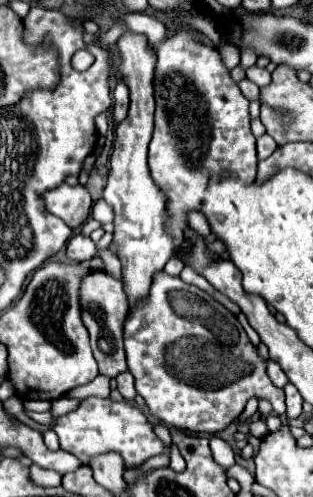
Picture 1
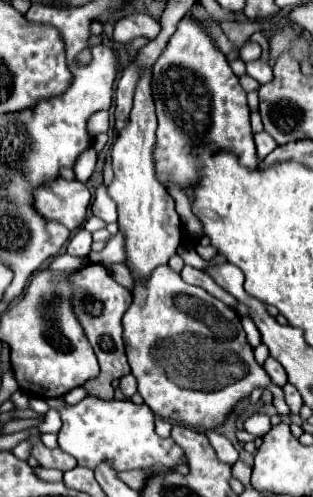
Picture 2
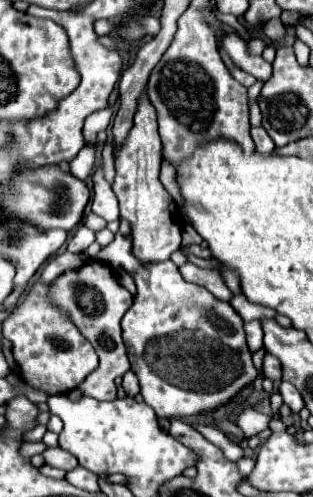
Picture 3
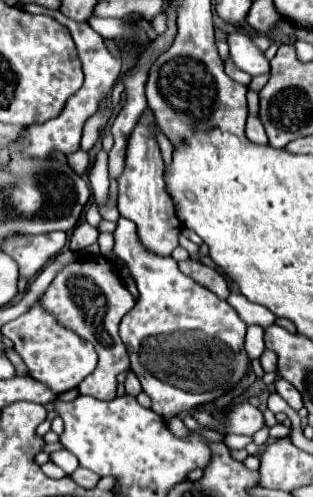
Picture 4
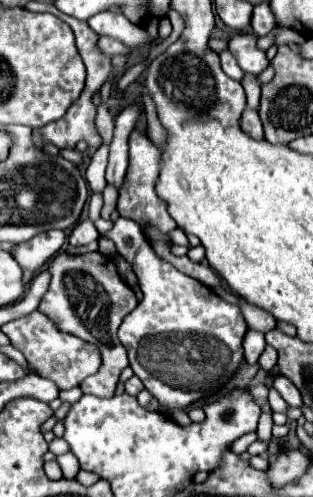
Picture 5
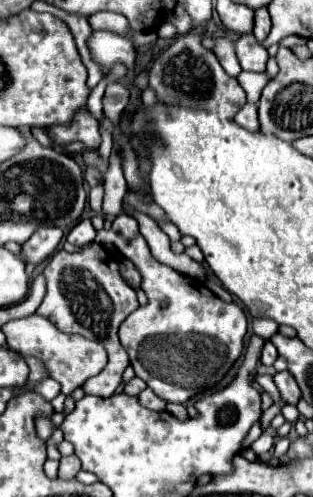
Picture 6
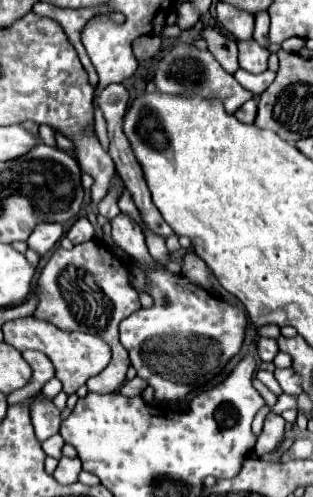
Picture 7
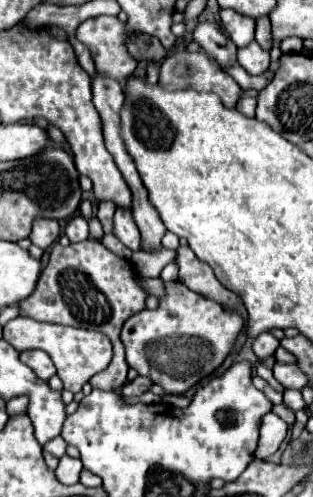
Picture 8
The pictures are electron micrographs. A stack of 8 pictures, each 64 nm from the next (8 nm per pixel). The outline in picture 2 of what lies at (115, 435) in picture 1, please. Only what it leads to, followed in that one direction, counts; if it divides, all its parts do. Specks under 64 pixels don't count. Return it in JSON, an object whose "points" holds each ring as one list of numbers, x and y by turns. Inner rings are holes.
{"points":[[86,396,78,404,66,404,64,398,50,398,50,408,56,408,62,418,62,428,58,432,58,444,64,452,72,454,80,466,96,468,102,462,108,462,116,472,122,470,148,470,146,480,174,472,178,464,186,464,184,450,172,438,160,438,154,430,154,412,146,404,134,404,132,400,100,400,94,396]]}

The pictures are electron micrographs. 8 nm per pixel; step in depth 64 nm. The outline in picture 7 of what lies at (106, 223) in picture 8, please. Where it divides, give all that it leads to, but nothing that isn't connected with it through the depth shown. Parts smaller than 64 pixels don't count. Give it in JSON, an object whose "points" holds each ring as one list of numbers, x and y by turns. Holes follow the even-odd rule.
{"points":[[116,178,116,184,114,184,112,192,108,192,108,196,98,204,98,212,104,218,112,220,120,212,120,208,118,208,118,196,120,196,120,192,122,192,122,182,120,182,120,178]]}

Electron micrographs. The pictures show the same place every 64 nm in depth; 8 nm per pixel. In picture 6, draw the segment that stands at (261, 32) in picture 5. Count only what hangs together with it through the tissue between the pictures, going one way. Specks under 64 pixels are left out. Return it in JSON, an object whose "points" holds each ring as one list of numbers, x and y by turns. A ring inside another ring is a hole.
{"points":[[258,8,254,16,254,36,258,42,264,42,264,38,270,32,270,16,266,8]]}

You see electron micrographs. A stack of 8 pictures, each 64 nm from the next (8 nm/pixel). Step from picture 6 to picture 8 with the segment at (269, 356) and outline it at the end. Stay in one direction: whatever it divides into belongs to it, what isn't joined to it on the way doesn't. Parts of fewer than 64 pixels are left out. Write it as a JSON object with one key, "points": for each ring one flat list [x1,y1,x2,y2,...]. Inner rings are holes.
{"points":[[262,332,262,334,254,340,252,350,254,350,254,354,256,354,260,360,266,360,268,356,274,354,274,350,278,348,278,344,280,344,280,342,278,342,270,332]]}

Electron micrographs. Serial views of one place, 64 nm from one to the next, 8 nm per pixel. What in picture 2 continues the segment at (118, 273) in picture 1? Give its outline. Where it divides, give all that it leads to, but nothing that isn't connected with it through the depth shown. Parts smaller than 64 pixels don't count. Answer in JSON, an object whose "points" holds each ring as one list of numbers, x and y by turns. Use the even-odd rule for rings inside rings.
{"points":[[114,264,110,268,112,276,116,282,124,286,128,290,132,291,134,289,134,282,127,266,123,264]]}

